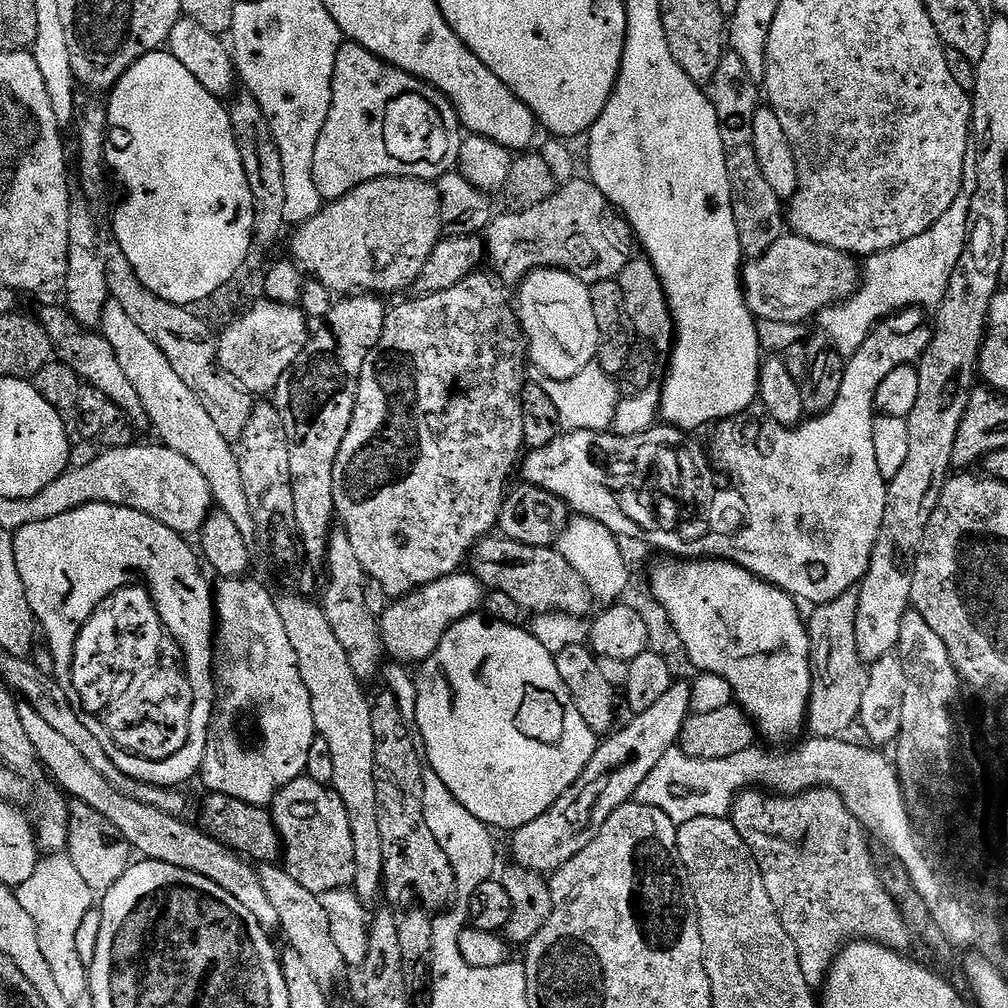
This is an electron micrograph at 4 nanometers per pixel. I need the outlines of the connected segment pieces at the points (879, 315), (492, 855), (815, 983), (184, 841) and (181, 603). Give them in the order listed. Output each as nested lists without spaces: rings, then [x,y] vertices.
[[[969,154],[964,163],[960,196],[954,198],[954,206],[950,206],[950,210],[946,210],[946,214],[942,214],[942,218],[938,218],[938,222],[926,230],[926,234],[918,234],[918,238],[910,238],[890,250],[875,252],[867,257],[862,264],[862,279],[856,293],[820,312],[819,331],[830,338],[830,342],[844,357],[852,357],[858,346],[866,342],[873,328],[889,316],[905,308],[935,310],[940,307],[968,237],[970,198],[974,198],[976,181],[975,165],[975,155]]]
[[[425,767],[424,770],[424,813],[426,826],[430,826],[430,834],[438,838],[438,846],[444,848],[444,853],[450,858],[450,866],[454,870],[456,879],[457,901],[471,901],[472,896],[482,886],[482,882],[493,879],[496,868],[496,852],[492,849],[492,836],[487,824],[483,824],[462,802],[450,794],[446,782],[438,778],[433,768]]]
[[[810,788],[807,792],[799,794],[765,794],[760,790],[745,790],[732,803],[730,819],[734,827],[739,830],[740,836],[746,842],[752,855],[756,857],[762,874],[762,882],[766,886],[766,894],[770,896],[770,902],[774,902],[774,910],[778,914],[782,926],[786,926],[786,934],[790,934],[790,942],[794,942],[794,950],[798,950],[802,978],[806,978],[806,982],[813,990],[823,989],[828,972],[832,969],[833,960],[836,959],[841,948],[845,944],[851,944],[853,940],[871,940],[873,944],[885,944],[887,948],[907,949],[910,935],[906,922],[903,920],[899,906],[889,892],[889,885],[884,880],[880,881],[880,876],[876,873],[876,864],[872,861],[871,850],[868,849],[869,837],[866,835],[865,828],[860,824],[860,820],[846,808],[846,803],[842,802],[842,798],[833,788]]]
[[[27,702],[17,703],[16,709],[18,718],[22,718],[26,735],[34,746],[36,757],[44,765],[49,777],[73,801],[86,804],[92,810],[98,810],[104,818],[110,818],[110,822],[118,826],[122,838],[126,838],[133,853],[139,854],[146,860],[166,862],[170,866],[178,866],[182,870],[202,874],[202,878],[210,878],[210,882],[218,882],[218,886],[222,886],[226,894],[242,902],[242,906],[246,906],[250,914],[258,918],[265,932],[272,934],[279,929],[278,910],[274,910],[266,890],[262,890],[259,871],[245,857],[239,852],[233,852],[231,848],[215,840],[213,836],[209,836],[195,823],[194,825],[187,824],[187,819],[171,816],[154,806],[146,806],[119,792],[106,777],[98,774],[98,770],[94,770],[94,766],[90,766],[90,762],[86,762],[86,758],[82,758],[82,753],[77,747],[73,746],[63,734],[58,734],[58,730],[54,730],[54,726],[46,722],[46,718],[42,718],[38,710],[31,708]]]
[[[87,504],[82,506],[78,510],[70,510],[66,514],[58,514],[54,518],[46,518],[46,522],[34,522],[33,524],[27,524],[19,528],[14,533],[16,541],[14,542],[14,558],[18,561],[18,574],[22,574],[22,586],[26,586],[26,598],[30,598],[30,610],[36,616],[36,623],[42,629],[42,636],[48,639],[48,652],[52,655],[52,668],[57,682],[66,690],[71,689],[71,670],[72,663],[74,662],[75,642],[79,636],[79,632],[82,630],[85,622],[91,618],[95,610],[104,599],[108,596],[112,596],[120,588],[125,588],[131,585],[137,578],[135,576],[144,575],[143,583],[146,585],[146,589],[149,595],[152,596],[152,600],[157,608],[157,614],[160,615],[163,627],[166,629],[169,637],[173,636],[176,639],[176,644],[180,647],[180,652],[184,655],[184,665],[182,665],[183,671],[186,673],[188,682],[192,687],[193,692],[193,708],[192,717],[189,722],[189,737],[186,738],[185,745],[182,746],[176,754],[171,754],[165,760],[148,760],[146,757],[136,756],[133,752],[128,752],[124,748],[120,748],[119,745],[112,740],[111,732],[104,722],[89,723],[88,729],[90,734],[94,734],[94,738],[98,738],[98,742],[102,742],[102,750],[108,757],[114,762],[114,766],[118,766],[118,770],[122,770],[122,774],[126,774],[130,778],[134,778],[139,784],[153,784],[159,788],[174,788],[179,789],[180,784],[184,784],[187,780],[196,780],[200,774],[200,767],[204,761],[204,755],[206,754],[206,742],[208,741],[208,732],[212,728],[212,718],[218,707],[218,689],[216,686],[216,674],[214,671],[214,629],[217,627],[216,614],[214,611],[214,588],[208,580],[204,577],[205,569],[198,563],[197,553],[187,544],[185,537],[181,533],[170,530],[166,526],[162,526],[162,522],[158,522],[154,518],[150,518],[146,514],[142,514],[138,510],[130,510],[129,508],[123,508],[122,506],[114,506],[113,504]]]

